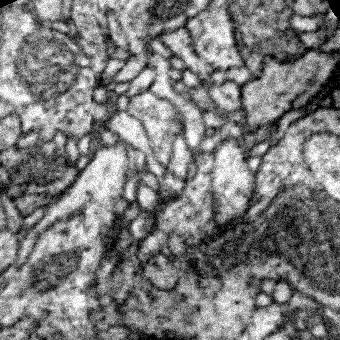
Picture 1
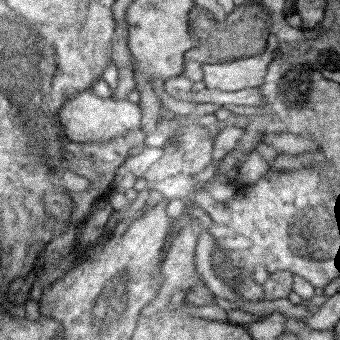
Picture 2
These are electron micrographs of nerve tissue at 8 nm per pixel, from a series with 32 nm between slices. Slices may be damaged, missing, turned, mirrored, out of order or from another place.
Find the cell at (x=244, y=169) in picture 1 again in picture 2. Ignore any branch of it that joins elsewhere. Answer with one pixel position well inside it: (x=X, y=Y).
(x=88, y=120)

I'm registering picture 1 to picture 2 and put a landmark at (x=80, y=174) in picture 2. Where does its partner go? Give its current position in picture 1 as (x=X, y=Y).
(x=182, y=236)

